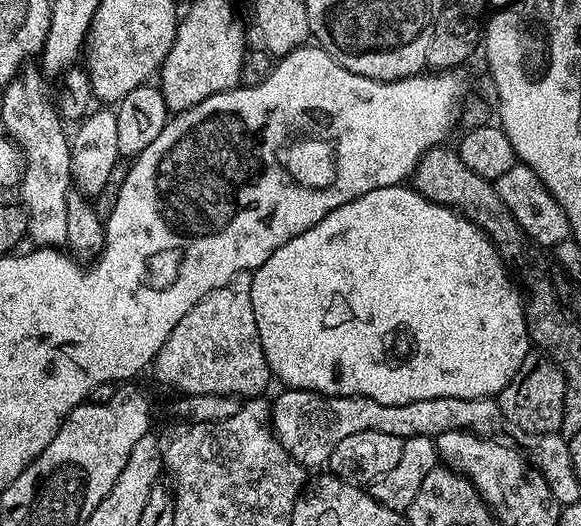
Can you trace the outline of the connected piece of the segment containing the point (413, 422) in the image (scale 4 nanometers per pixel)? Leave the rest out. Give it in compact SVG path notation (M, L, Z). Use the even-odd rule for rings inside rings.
M285 388L271 400L271 427L277 441L289 451L289 456L306 470L328 465L331 450L351 434L363 430L383 430L383 434L436 437L447 430L465 429L479 436L505 438L511 432L500 403L483 398L427 398L423 402L407 402L407 406L383 406L366 396L324 396Z

